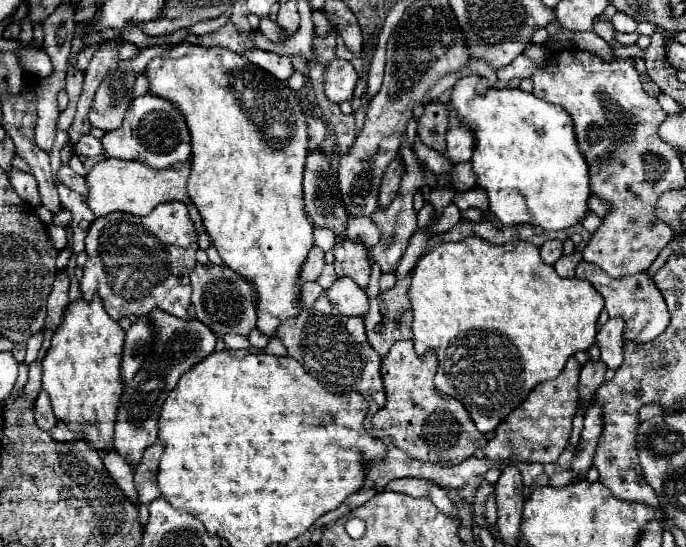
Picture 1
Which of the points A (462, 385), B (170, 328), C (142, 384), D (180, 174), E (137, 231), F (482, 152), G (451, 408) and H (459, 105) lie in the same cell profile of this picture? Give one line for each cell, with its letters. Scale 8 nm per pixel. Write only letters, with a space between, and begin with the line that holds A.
A
B C
D
E
F H
G

